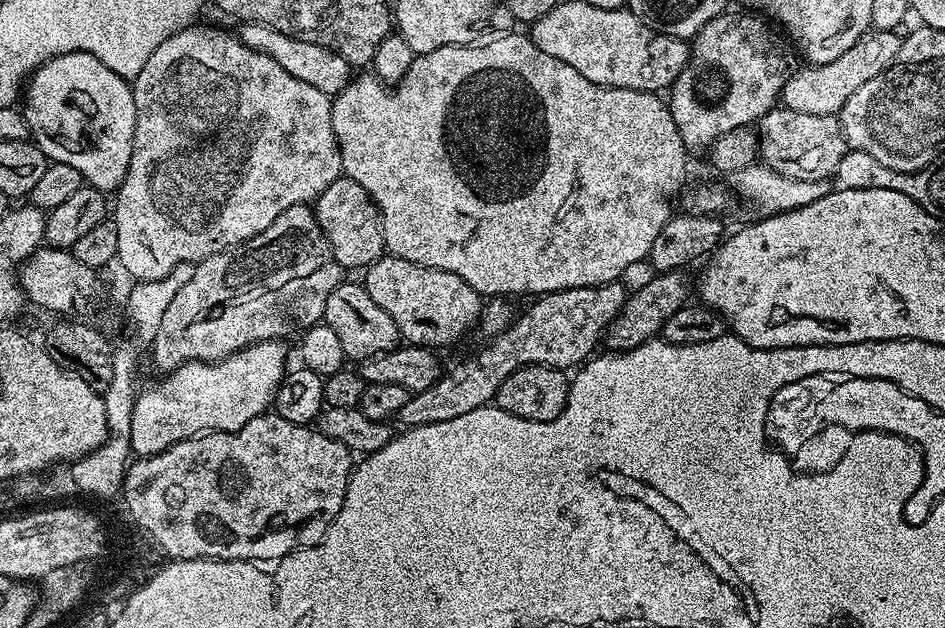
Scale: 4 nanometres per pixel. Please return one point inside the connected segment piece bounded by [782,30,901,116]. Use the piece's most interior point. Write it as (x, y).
(823, 89)

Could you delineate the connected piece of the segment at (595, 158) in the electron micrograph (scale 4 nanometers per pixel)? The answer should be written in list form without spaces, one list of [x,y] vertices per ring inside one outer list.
[[[516,35],[494,36],[479,44],[455,44],[419,53],[410,70],[406,70],[406,78],[395,86],[377,80],[372,74],[352,79],[346,90],[332,101],[332,125],[343,175],[358,182],[375,202],[380,211],[384,246],[391,255],[458,274],[458,278],[470,282],[481,297],[509,298],[515,292],[547,294],[619,281],[627,268],[634,267],[639,260],[647,261],[654,238],[662,234],[662,226],[672,219],[672,199],[681,195],[688,176],[689,149],[682,142],[682,134],[678,134],[678,126],[674,126],[671,110],[657,93],[607,88],[590,82],[590,78],[582,78],[574,66],[566,66],[566,62],[538,50],[527,35]]]

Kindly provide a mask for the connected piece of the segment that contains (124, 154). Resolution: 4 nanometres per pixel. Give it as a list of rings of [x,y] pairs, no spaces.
[[[67,52],[47,60],[41,68],[31,73],[22,104],[23,100],[22,111],[31,139],[44,151],[49,161],[74,166],[74,170],[81,172],[91,187],[98,188],[105,194],[115,193],[119,189],[130,166],[132,135],[136,125],[134,94],[129,81],[114,74],[110,66],[102,66],[94,54]]]

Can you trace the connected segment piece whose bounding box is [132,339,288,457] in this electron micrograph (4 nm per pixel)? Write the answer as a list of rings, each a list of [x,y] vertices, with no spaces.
[[[283,339],[263,340],[248,348],[238,349],[225,360],[191,360],[179,364],[172,372],[161,375],[157,384],[152,384],[149,388],[141,387],[132,411],[132,452],[137,457],[153,456],[197,434],[236,432],[246,426],[250,418],[265,415],[276,399],[276,391],[286,371],[284,363],[288,360],[288,352],[284,349],[284,344]]]

